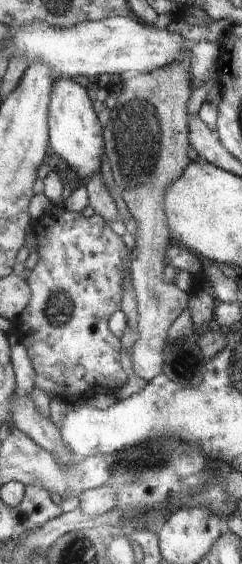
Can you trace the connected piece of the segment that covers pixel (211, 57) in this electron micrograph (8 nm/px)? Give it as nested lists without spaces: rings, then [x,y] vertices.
[[[194,42],[190,55],[193,82],[196,86],[205,84],[213,76],[213,66],[220,56],[220,42]]]

